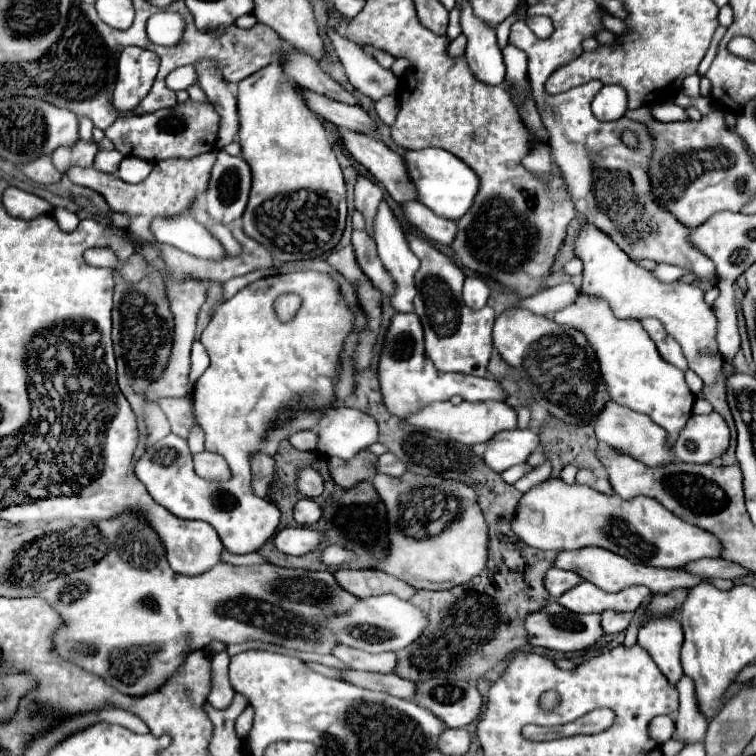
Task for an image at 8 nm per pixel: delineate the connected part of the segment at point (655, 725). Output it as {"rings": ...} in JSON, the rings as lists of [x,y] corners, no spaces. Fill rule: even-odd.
{"rings":[[[661,715],[661,717],[655,717],[651,721],[651,737],[655,737],[655,741],[659,741],[661,745],[673,737],[673,717],[669,715]]]}

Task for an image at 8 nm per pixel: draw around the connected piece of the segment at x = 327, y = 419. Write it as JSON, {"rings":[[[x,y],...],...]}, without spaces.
{"rings":[[[333,407],[313,427],[319,435],[317,449],[327,457],[349,459],[377,441],[377,423],[367,413],[349,407]]]}

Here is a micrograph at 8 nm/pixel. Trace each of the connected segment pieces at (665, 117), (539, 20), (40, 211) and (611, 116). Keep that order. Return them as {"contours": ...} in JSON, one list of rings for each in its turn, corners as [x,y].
{"contours":[[[[667,101],[667,103],[657,103],[657,105],[651,105],[649,109],[651,109],[653,119],[663,121],[663,123],[667,123],[667,121],[685,121],[685,119],[689,119],[683,107],[675,105],[675,103],[669,103],[669,101]]],[[[531,17],[527,21],[529,21],[529,27],[535,31],[535,35],[541,39],[545,39],[553,33],[553,25],[551,25],[549,17]]],[[[9,187],[5,191],[3,205],[5,205],[5,209],[7,209],[9,215],[21,217],[25,221],[37,219],[39,215],[49,215],[53,211],[53,207],[45,199],[41,199],[41,197],[33,195],[33,193],[21,191],[17,187]]],[[[605,85],[591,103],[593,115],[599,121],[615,121],[625,115],[625,91],[617,85]]]]}

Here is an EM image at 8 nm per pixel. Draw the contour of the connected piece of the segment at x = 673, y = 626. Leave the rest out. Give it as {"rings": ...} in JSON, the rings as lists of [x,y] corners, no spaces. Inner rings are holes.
{"rings":[[[675,615],[651,617],[645,625],[641,625],[637,643],[647,649],[671,685],[681,679],[683,669],[679,663],[679,651],[683,645],[683,629]]]}

